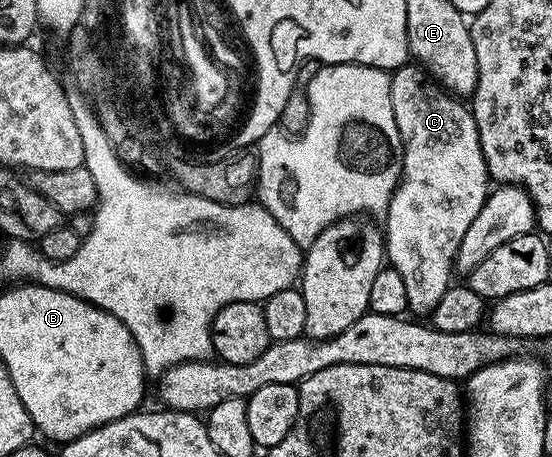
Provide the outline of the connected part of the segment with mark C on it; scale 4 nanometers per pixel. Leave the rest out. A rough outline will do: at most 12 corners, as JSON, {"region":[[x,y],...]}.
{"region":[[391,79],[384,255],[426,317],[492,180],[473,110]]}

